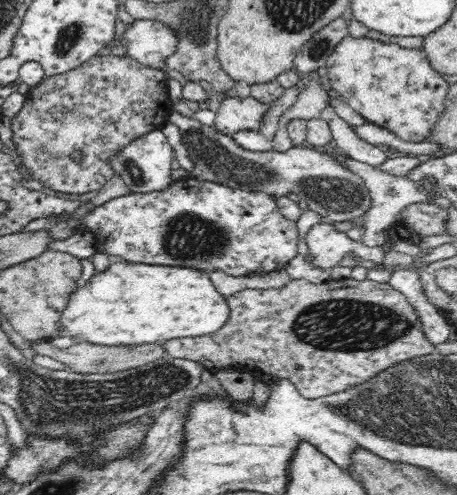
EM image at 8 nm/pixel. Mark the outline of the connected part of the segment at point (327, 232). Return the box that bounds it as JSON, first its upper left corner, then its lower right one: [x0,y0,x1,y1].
[305,220,384,270]

